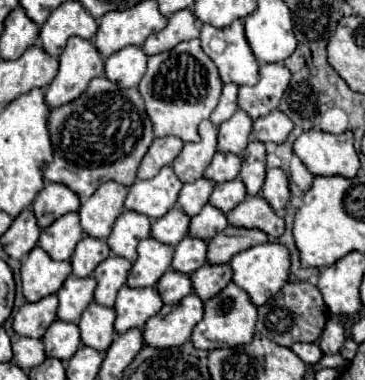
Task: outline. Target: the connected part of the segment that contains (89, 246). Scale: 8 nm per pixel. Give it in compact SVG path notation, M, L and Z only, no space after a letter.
M85 235L77 247L75 247L75 253L71 257L71 265L73 265L73 275L77 277L89 277L95 267L107 259L111 253L109 245L103 241L103 239L95 239L95 237L89 237Z

